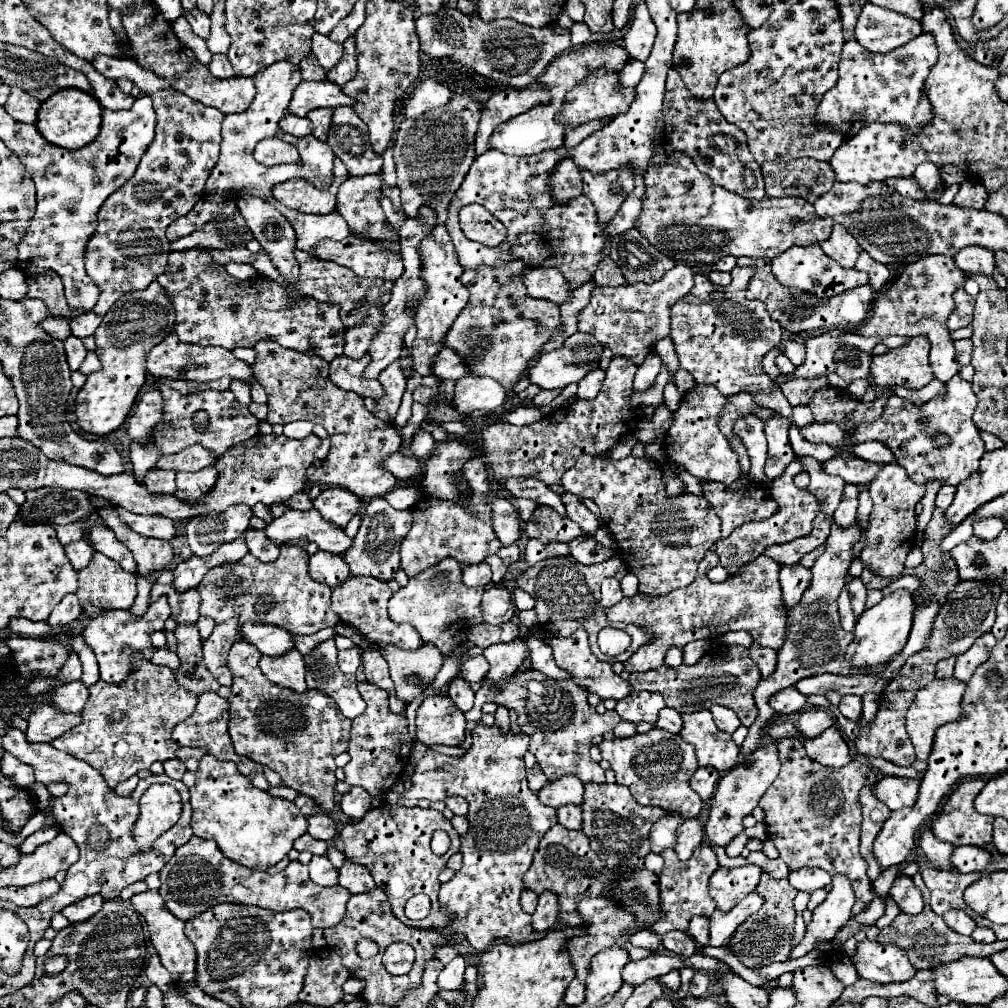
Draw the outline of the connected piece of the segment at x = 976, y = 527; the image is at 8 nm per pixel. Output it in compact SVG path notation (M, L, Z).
M993 516L993 518L975 518L973 520L973 532L979 536L979 538L985 538L985 540L991 540L995 536L999 536L999 532L1005 528L1003 520Z

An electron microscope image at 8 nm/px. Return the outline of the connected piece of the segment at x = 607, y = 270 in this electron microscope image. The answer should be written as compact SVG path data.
M609 256L603 258L603 262L599 264L599 268L593 274L593 280L599 286L625 286L627 284L627 280L623 280L619 266Z

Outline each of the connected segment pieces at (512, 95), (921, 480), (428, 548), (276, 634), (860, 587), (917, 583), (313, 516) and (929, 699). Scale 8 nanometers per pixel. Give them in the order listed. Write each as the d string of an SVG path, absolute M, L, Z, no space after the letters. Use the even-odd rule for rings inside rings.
M533 82L531 86L521 88L521 90L499 90L499 92L495 92L483 108L479 132L475 138L475 152L483 154L489 150L487 140L491 138L493 130L501 122L515 118L515 116L527 112L529 108L535 108L539 104L549 104L549 102L551 102L549 92L543 88L543 84L537 84L537 82Z
M955 374L951 382L947 382L947 394L929 400L921 408L911 404L905 398L891 396L891 400L887 402L883 410L883 416L871 424L859 424L857 428L853 428L851 436L853 436L853 442L867 442L867 440L883 442L893 452L895 462L907 470L909 478L915 484L923 486L931 480L939 480L941 484L957 486L959 482L969 478L973 472L977 472L979 460L985 454L985 446L979 436L979 430L975 428L971 420L975 406L977 406L977 396L973 394L971 384L963 382L963 378ZM919 422L923 422L925 428L919 428ZM929 426L937 426L937 430L949 432L949 438L953 440L951 446L935 448L931 436L927 434Z
M475 456L463 466L462 472L472 488L469 506L473 514L469 514L469 508L465 504L421 496L413 506L413 526L401 542L401 568L409 578L441 562L443 558L455 558L459 564L479 564L501 548L501 542L491 526L491 508L485 502L485 496L492 492L487 462L481 456Z
M243 622L239 624L245 642L255 646L263 656L281 656L293 648L293 636L267 622Z
M853 578L847 584L847 592L851 594L851 604L853 604L853 612L859 616L865 610L865 600L867 600L867 588L861 582L861 578Z
M901 576L901 578L897 578L897 584L891 584L891 586L883 588L881 592L883 594L889 594L889 592L895 592L895 590L901 590L901 588L905 588L909 592L915 592L921 586L923 586L923 580L921 578L917 578L917 576Z
M313 508L305 512L287 510L265 528L265 536L277 546L295 540L315 542L321 550L331 554L343 554L353 542L345 532L339 532L339 528L331 528L327 520L319 518L319 512L315 512Z
M947 678L947 680L931 680L927 686L923 686L915 700L911 702L909 710L907 710L907 732L909 738L915 746L915 754L917 760L927 760L933 748L933 738L935 738L935 730L947 722L959 720L961 718L961 698L965 692L965 682L957 680L957 678Z

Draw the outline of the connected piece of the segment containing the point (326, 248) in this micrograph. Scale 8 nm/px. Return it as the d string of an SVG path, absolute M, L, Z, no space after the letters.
M347 236L345 240L321 240L315 244L313 254L319 260L329 260L351 268L357 276L383 278L395 282L403 274L403 262L399 254L385 252L375 242L361 240L359 236Z

